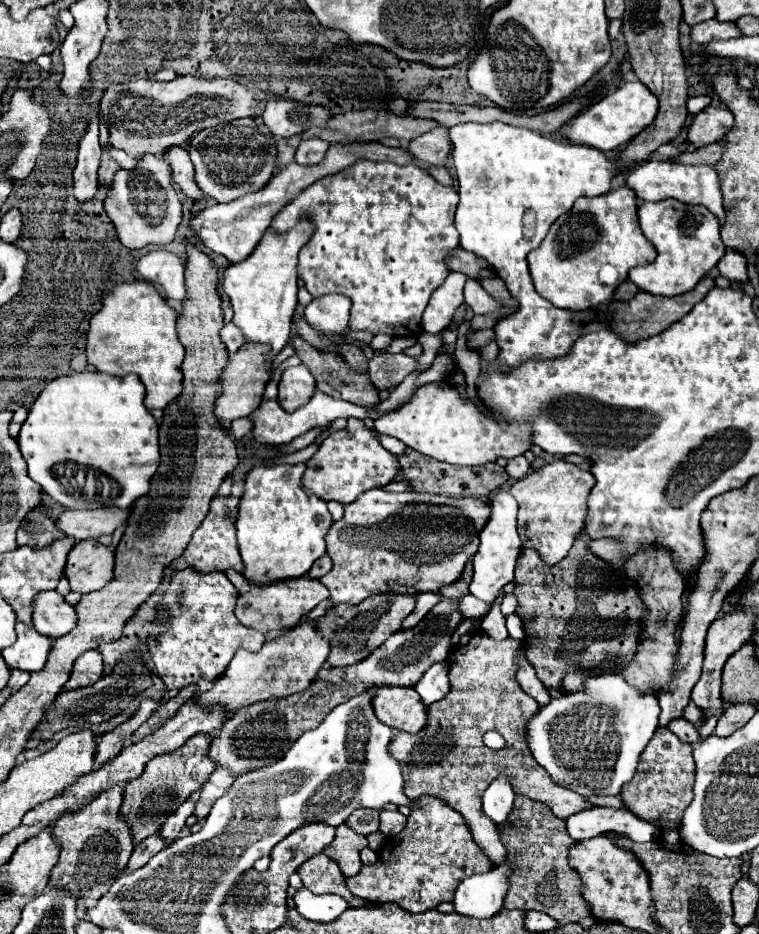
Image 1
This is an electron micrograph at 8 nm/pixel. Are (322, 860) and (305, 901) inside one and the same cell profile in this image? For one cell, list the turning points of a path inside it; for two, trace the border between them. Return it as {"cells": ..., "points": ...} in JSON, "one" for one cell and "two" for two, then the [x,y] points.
{"cells":"two","points":[[304,887],[305,889],[307,889],[307,891],[313,892],[317,895],[337,894],[343,896],[347,901],[349,901],[349,906]]}

